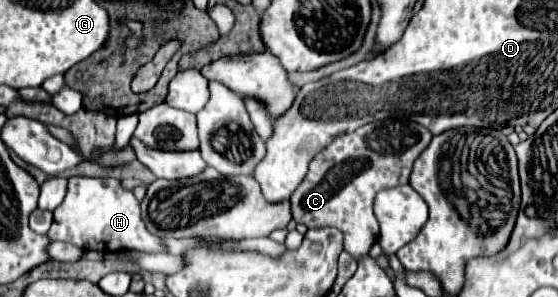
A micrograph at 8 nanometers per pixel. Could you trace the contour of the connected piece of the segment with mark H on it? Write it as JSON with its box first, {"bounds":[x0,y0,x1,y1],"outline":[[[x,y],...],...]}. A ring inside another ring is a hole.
{"bounds":[48,177,164,253],"outline":[[[70,177],[68,191],[60,207],[54,209],[54,223],[48,231],[52,241],[68,241],[84,251],[96,249],[116,253],[124,249],[138,249],[148,253],[164,253],[160,237],[154,237],[140,217],[140,201],[130,189],[124,189],[118,179]]]}

